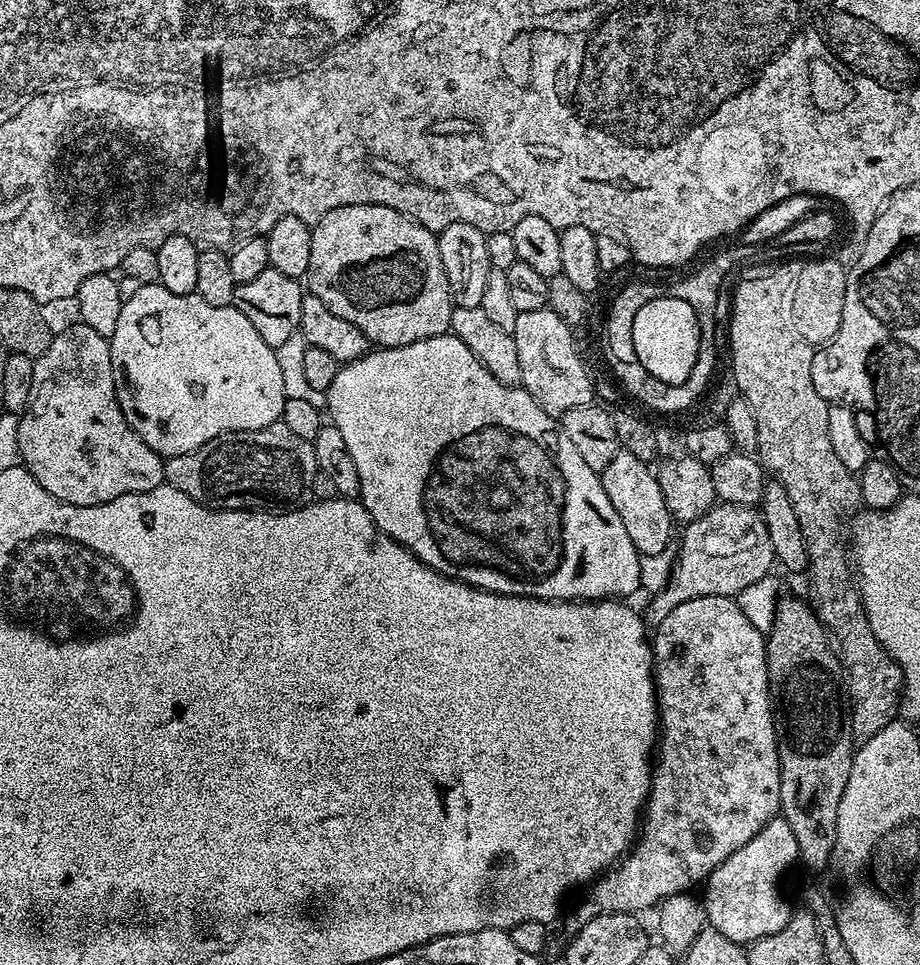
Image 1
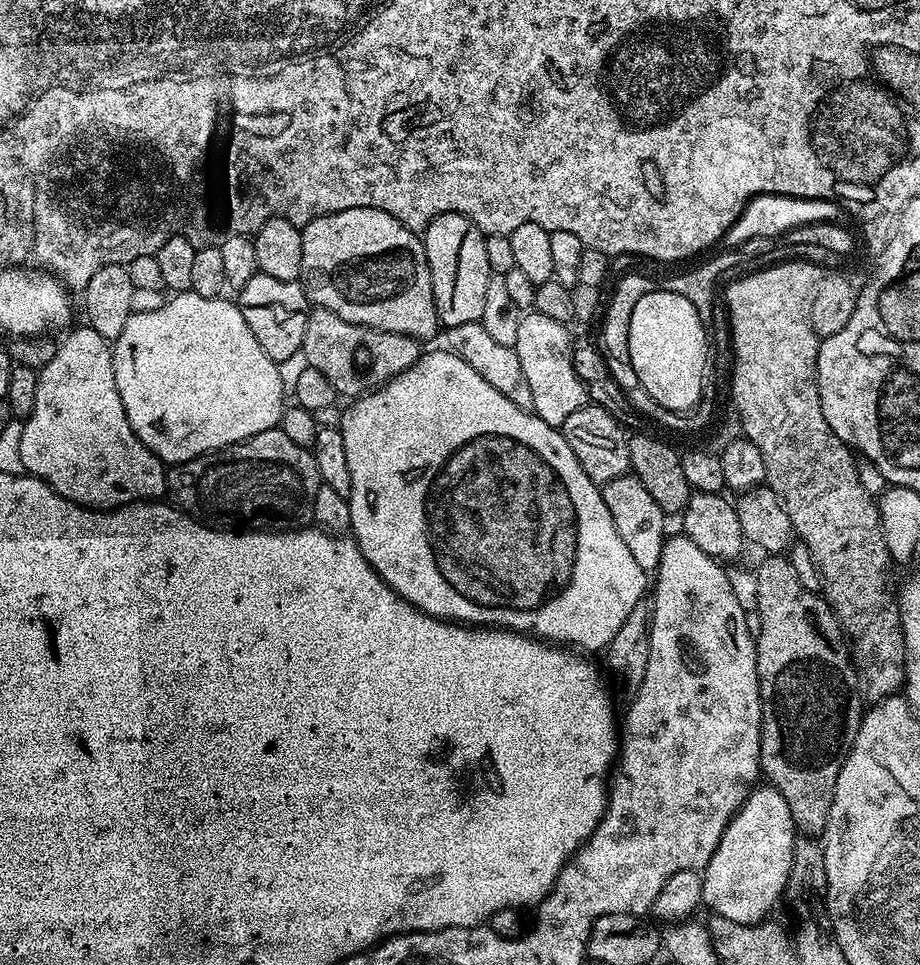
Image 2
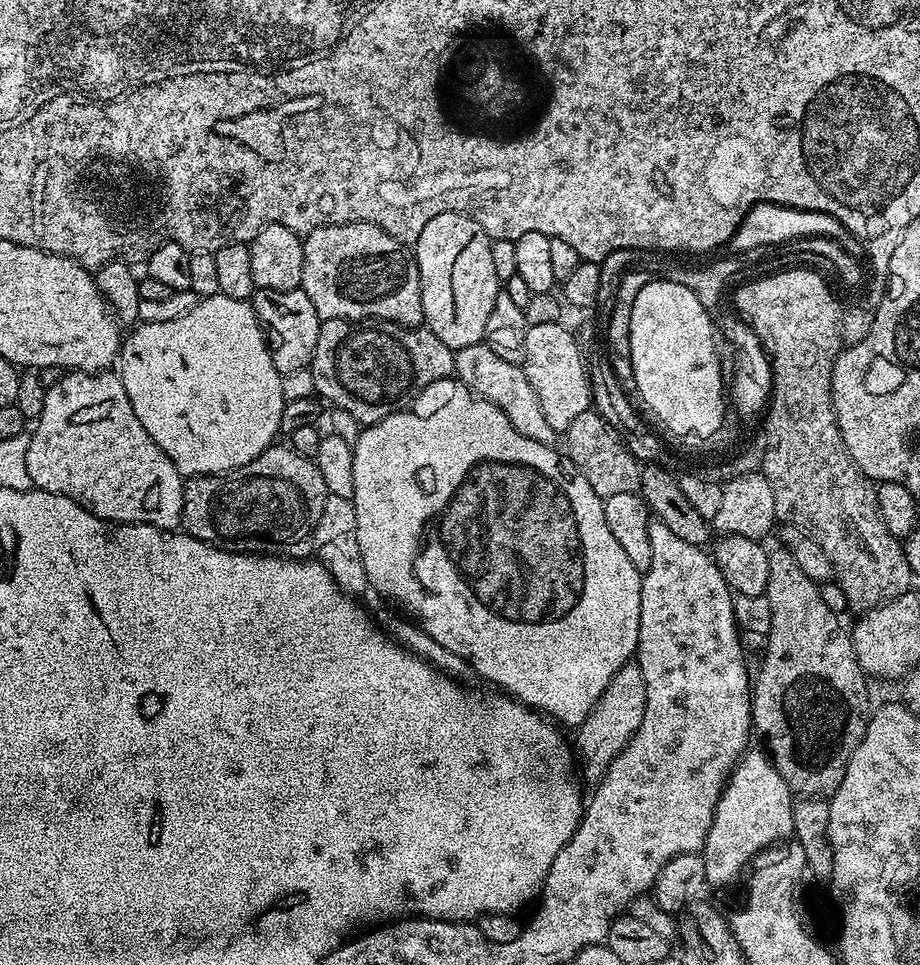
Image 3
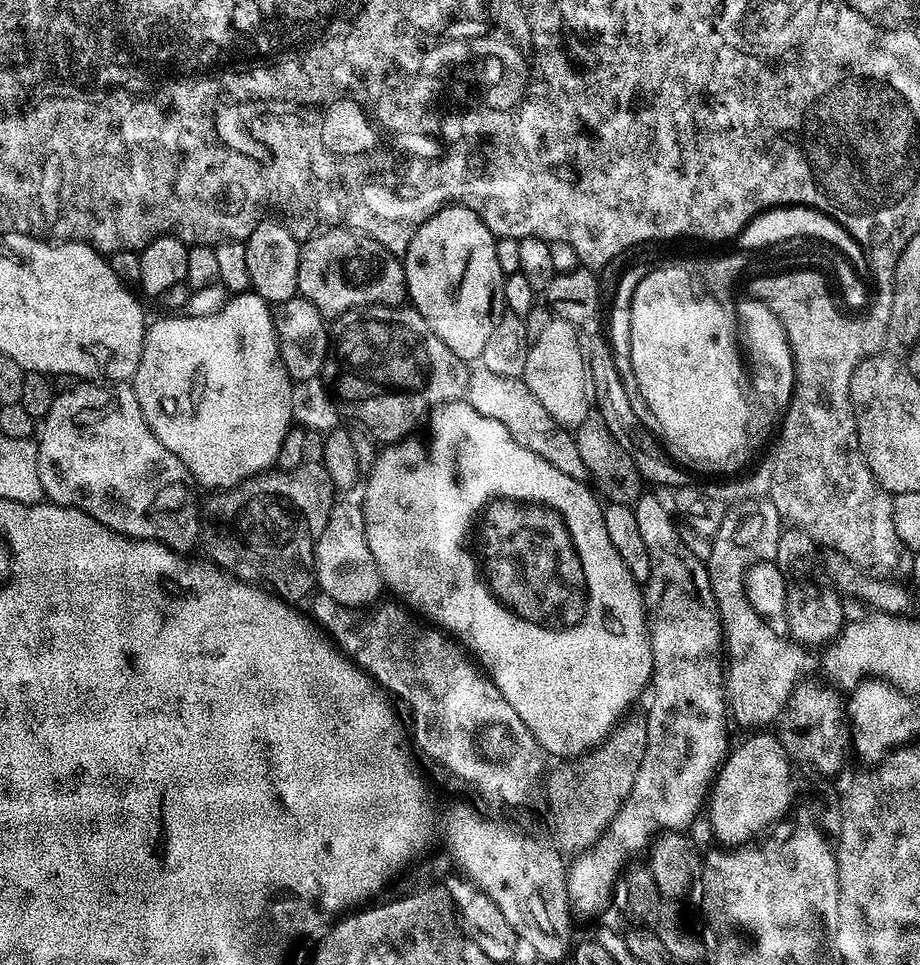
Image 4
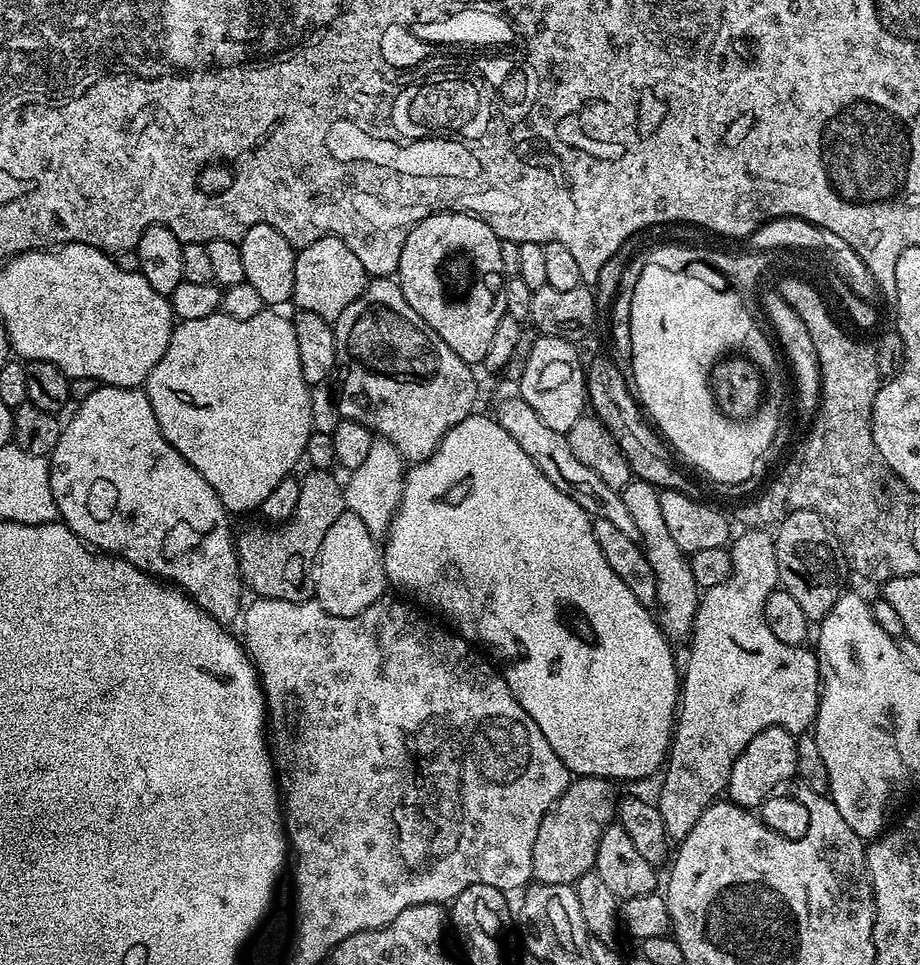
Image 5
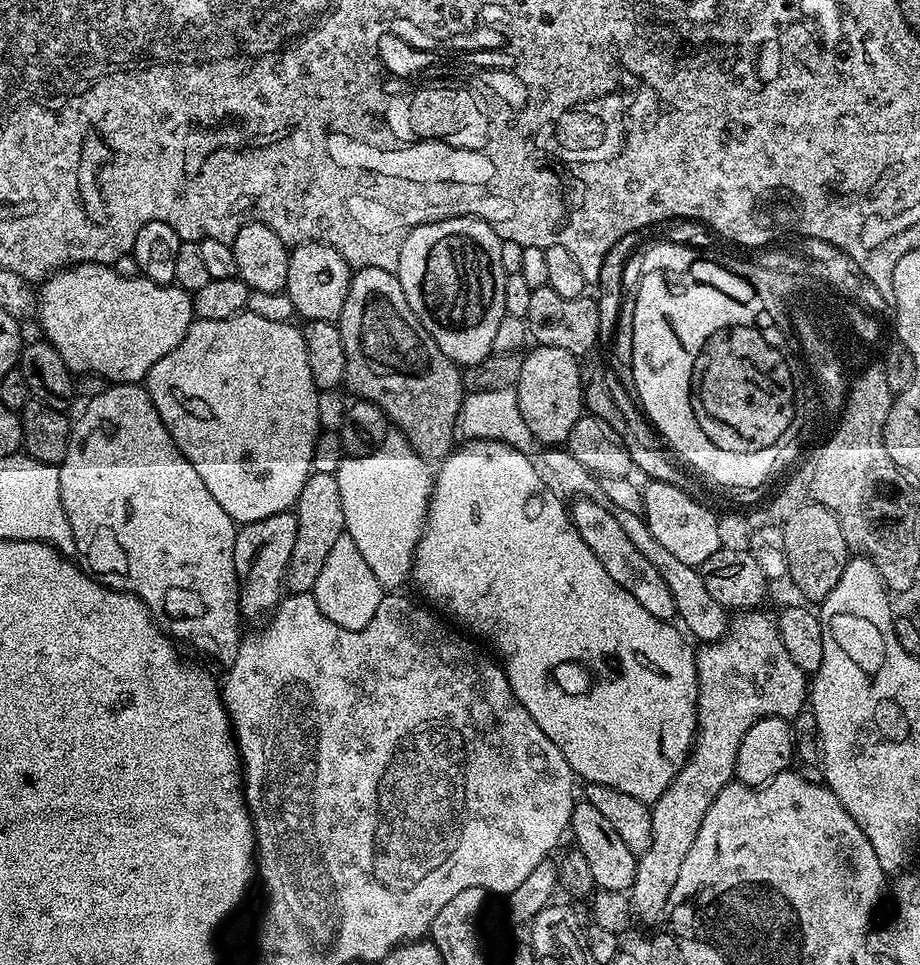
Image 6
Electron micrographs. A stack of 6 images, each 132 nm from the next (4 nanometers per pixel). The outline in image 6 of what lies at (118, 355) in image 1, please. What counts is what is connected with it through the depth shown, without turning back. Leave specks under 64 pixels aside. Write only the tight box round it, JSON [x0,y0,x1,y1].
[146,310,322,525]

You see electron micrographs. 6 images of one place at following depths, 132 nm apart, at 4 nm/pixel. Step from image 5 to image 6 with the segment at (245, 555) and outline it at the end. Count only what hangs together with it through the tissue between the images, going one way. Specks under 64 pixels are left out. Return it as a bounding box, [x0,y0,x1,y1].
[284,472,345,594]

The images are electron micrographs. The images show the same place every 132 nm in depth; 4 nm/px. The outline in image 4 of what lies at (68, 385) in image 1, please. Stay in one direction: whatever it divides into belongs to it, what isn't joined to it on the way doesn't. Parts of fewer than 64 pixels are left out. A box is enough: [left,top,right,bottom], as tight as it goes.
[36,382,202,553]

